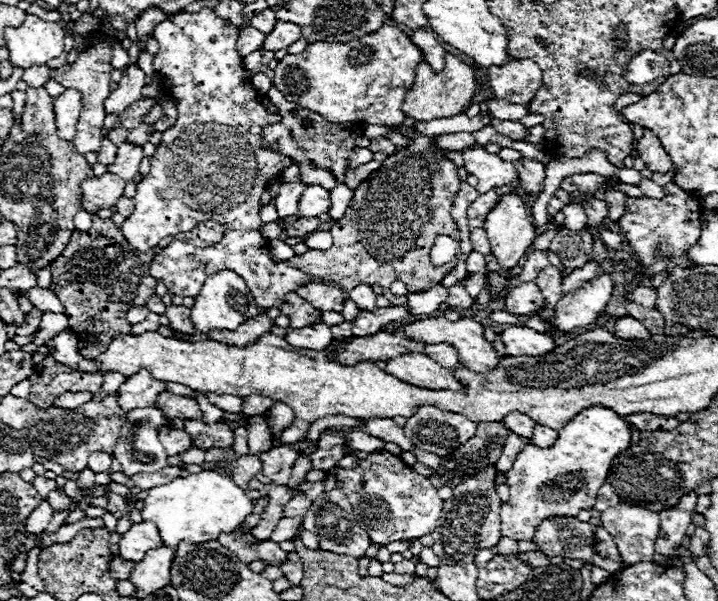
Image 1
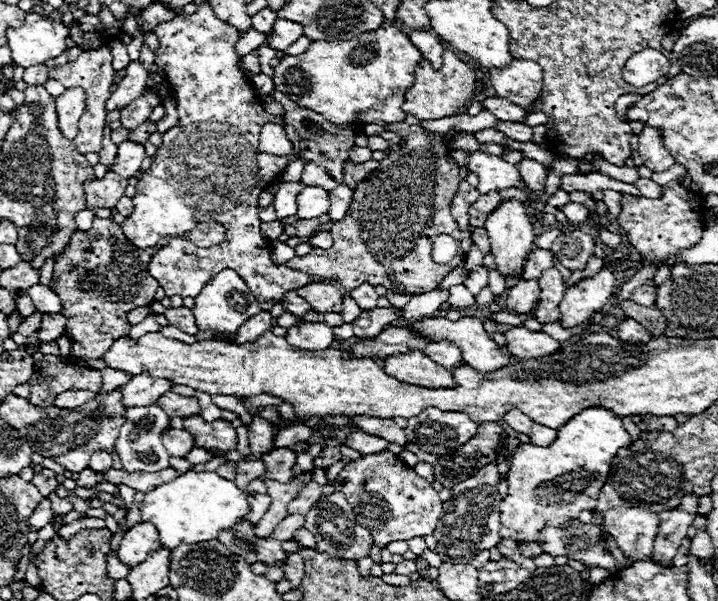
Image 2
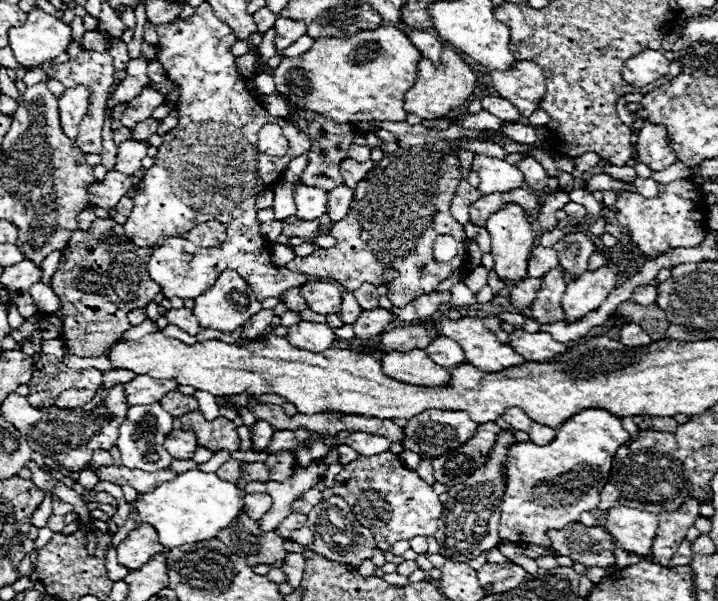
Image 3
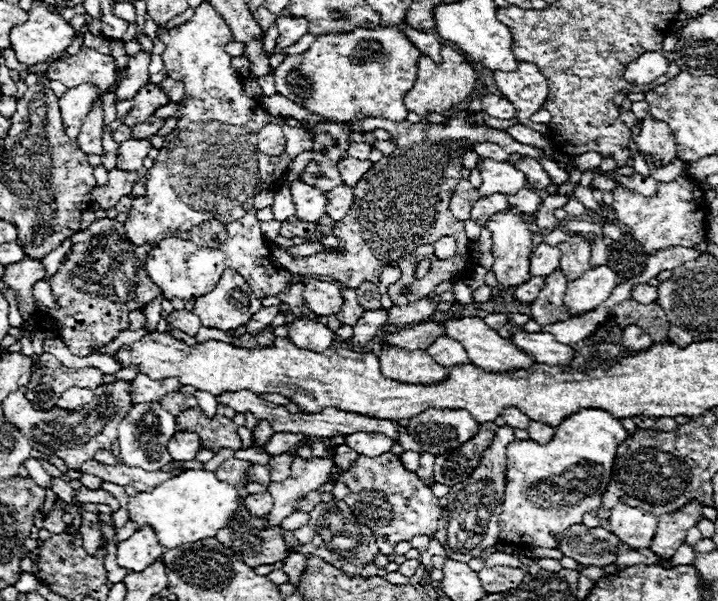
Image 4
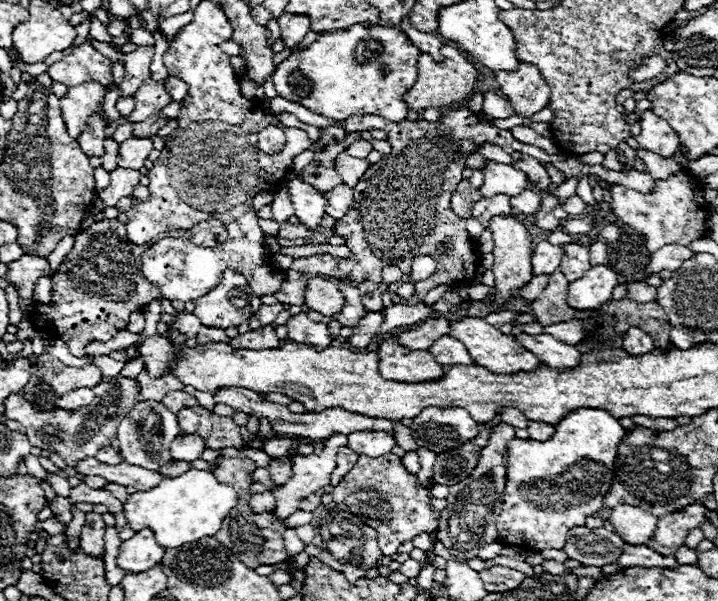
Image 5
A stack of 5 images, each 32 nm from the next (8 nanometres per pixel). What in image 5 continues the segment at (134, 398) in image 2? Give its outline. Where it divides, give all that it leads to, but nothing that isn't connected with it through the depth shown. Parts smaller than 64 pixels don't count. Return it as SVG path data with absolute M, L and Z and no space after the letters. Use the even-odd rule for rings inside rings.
M142 370L136 380L140 380L140 400L162 400L168 392L174 392L174 390L182 390L184 384L170 372L158 376L158 378L152 378L146 370Z

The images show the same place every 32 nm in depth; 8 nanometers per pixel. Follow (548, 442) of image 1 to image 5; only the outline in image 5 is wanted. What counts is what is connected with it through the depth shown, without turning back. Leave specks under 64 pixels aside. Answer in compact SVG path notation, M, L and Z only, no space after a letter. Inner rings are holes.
M530 422L528 424L528 434L530 434L530 438L532 440L540 440L540 442L544 442L544 440L548 440L548 436L552 436L552 432L554 432L554 426L550 426L550 424L544 424L544 422Z

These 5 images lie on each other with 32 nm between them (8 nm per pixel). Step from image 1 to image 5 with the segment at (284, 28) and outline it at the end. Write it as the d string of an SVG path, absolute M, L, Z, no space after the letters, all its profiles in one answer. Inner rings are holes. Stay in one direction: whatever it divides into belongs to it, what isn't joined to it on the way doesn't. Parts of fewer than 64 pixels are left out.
M286 12L284 16L278 18L280 30L282 30L282 40L286 46L294 46L298 44L308 32L310 32L310 18L308 16L298 16L298 14L290 14Z

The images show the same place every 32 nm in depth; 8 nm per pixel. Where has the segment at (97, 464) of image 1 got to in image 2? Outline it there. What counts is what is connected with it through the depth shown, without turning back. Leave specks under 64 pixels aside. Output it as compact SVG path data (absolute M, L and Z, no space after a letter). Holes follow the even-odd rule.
M94 452L92 454L92 460L90 460L90 464L88 464L94 472L100 472L100 470L104 470L104 468L110 468L112 466L112 456L108 454L108 452Z

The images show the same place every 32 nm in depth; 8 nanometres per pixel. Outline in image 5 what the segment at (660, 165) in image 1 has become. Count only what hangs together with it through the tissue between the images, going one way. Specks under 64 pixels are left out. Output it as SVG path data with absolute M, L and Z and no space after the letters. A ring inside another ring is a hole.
M646 110L640 118L640 134L636 136L640 148L652 150L660 156L670 158L678 146L678 134L672 130L672 126L656 116L652 110Z

